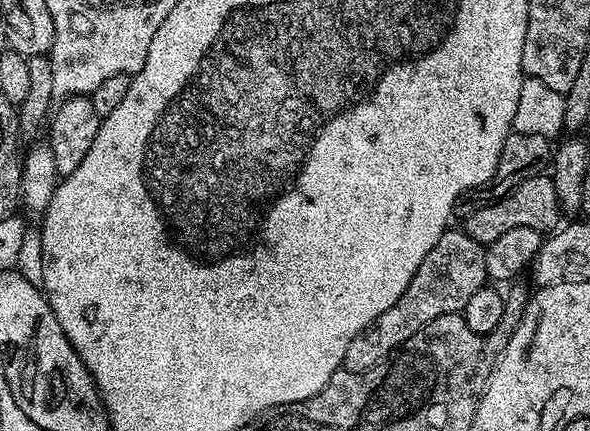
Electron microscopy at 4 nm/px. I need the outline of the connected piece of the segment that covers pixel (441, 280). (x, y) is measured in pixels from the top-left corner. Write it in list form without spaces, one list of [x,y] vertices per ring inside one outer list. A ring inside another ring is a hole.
[[[449,228],[426,252],[426,260],[418,264],[418,272],[414,272],[414,280],[406,284],[406,292],[398,296],[398,304],[386,308],[378,320],[374,320],[354,340],[350,340],[350,348],[346,348],[343,369],[350,372],[366,372],[374,368],[385,358],[389,358],[396,349],[414,332],[418,332],[430,320],[447,314],[458,314],[463,311],[466,300],[478,292],[488,281],[486,272],[485,247],[478,241],[471,238],[463,228]]]

